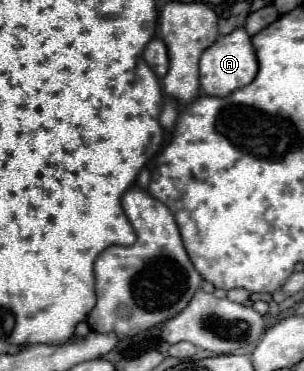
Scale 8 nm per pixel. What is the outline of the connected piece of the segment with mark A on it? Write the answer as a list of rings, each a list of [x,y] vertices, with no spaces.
[[[237,28],[227,36],[219,36],[213,46],[209,46],[199,62],[199,80],[201,88],[209,96],[229,96],[229,92],[243,88],[257,76],[257,56],[251,46],[251,36],[245,28]]]

